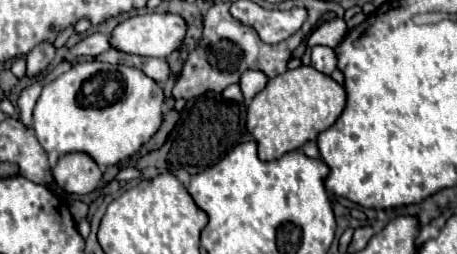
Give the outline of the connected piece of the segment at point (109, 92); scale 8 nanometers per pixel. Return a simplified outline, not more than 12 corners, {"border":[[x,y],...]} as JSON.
{"border":[[85,61],[33,109],[47,153],[104,172],[161,127],[143,71]]}

